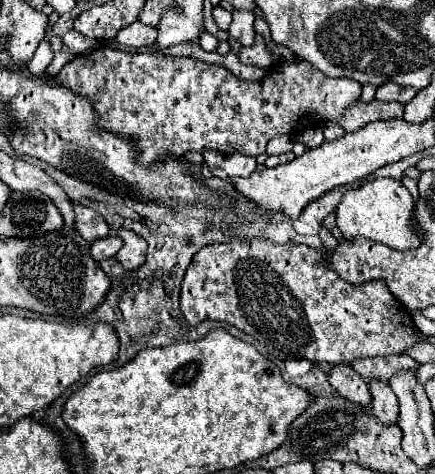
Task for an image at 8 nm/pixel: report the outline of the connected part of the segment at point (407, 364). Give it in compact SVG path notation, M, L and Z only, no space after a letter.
M389 355L389 357L365 357L365 359L355 359L351 367L369 383L369 381L381 381L389 383L389 379L403 371L417 371L419 363L413 361L409 355Z

